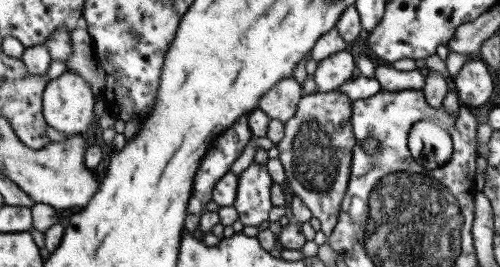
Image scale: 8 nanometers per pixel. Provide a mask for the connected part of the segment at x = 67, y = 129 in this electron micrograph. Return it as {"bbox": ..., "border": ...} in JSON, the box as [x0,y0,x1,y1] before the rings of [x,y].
{"bbox":[42,71,94,136],"border":[[[65,71],[48,80],[42,93],[42,114],[46,125],[69,136],[85,132],[92,122],[94,97],[89,84],[75,72]]]}

